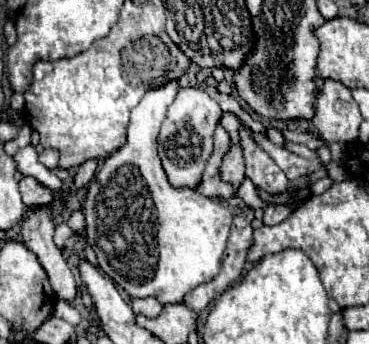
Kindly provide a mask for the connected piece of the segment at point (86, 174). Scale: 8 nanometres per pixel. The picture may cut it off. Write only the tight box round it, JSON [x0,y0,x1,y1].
[74,159,98,190]

